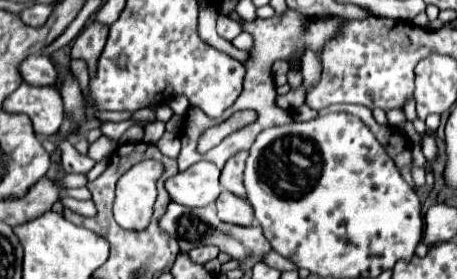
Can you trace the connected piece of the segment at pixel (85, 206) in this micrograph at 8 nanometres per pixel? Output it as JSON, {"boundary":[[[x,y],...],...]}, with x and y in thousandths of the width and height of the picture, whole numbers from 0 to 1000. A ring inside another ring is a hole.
{"boundary":[[[142,706],[133,720],[147,749],[173,763],[173,771],[186,771],[186,778],[199,778],[208,763],[208,735],[199,720],[168,720],[168,713],[155,713],[155,706]]]}

